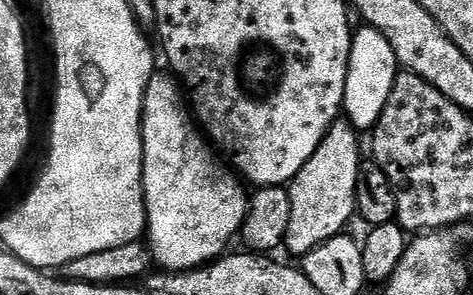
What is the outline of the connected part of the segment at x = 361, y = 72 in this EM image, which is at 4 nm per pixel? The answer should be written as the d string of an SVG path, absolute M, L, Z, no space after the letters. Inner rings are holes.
M362 25L353 33L342 110L347 121L351 122L357 131L371 131L382 116L382 108L386 108L386 100L390 100L390 92L394 88L397 73L398 63L394 56L394 48L390 48L382 32L378 32L372 26Z

